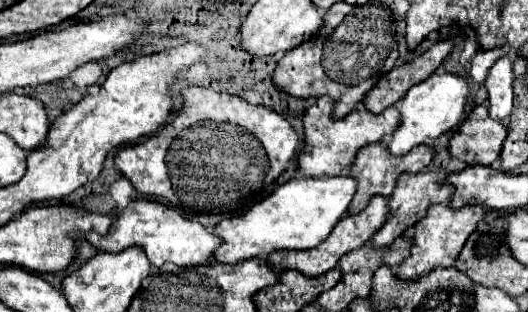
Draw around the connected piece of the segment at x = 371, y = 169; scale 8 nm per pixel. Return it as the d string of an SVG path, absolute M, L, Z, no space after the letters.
M383 142L363 146L363 148L357 152L355 162L351 164L351 170L349 170L349 176L355 178L355 182L357 182L357 190L355 190L355 198L351 200L349 214L361 212L373 196L391 196L399 174L403 174L403 172L407 172L407 174L421 172L425 166L431 164L431 160L433 160L433 150L427 148L427 146L417 146L415 150L407 152L405 156L391 156L391 154L387 152L387 146L385 146Z

